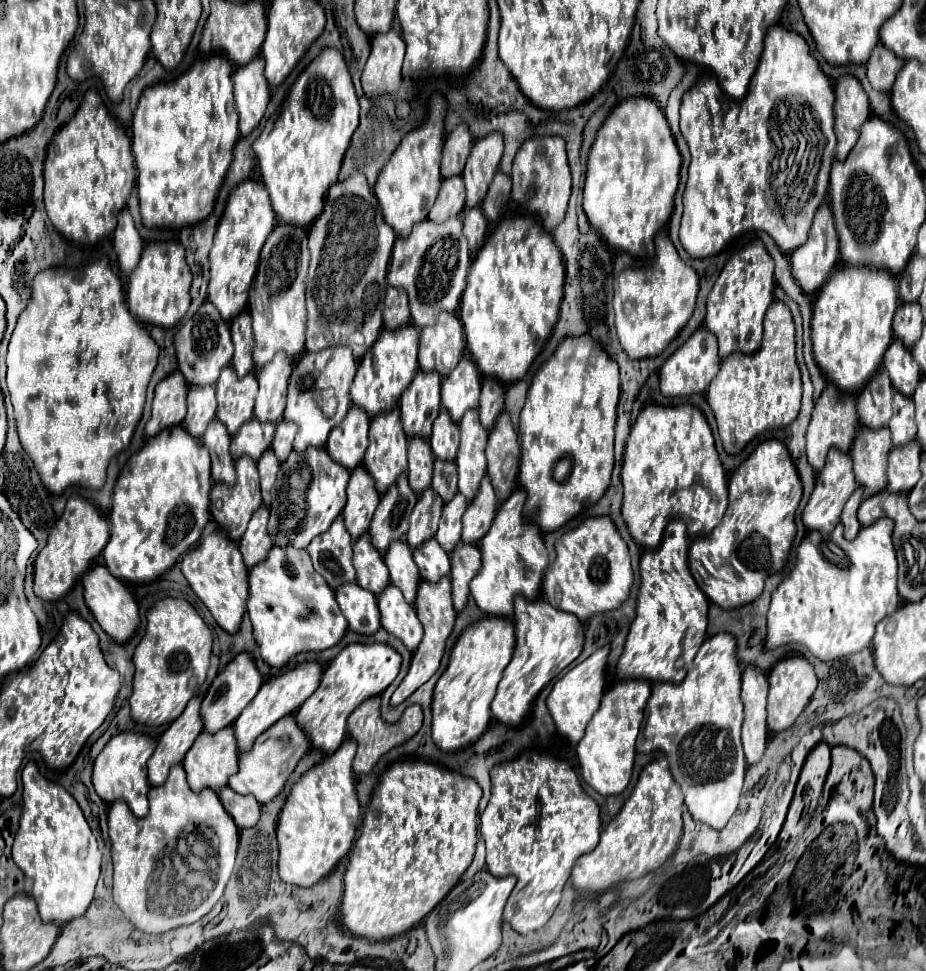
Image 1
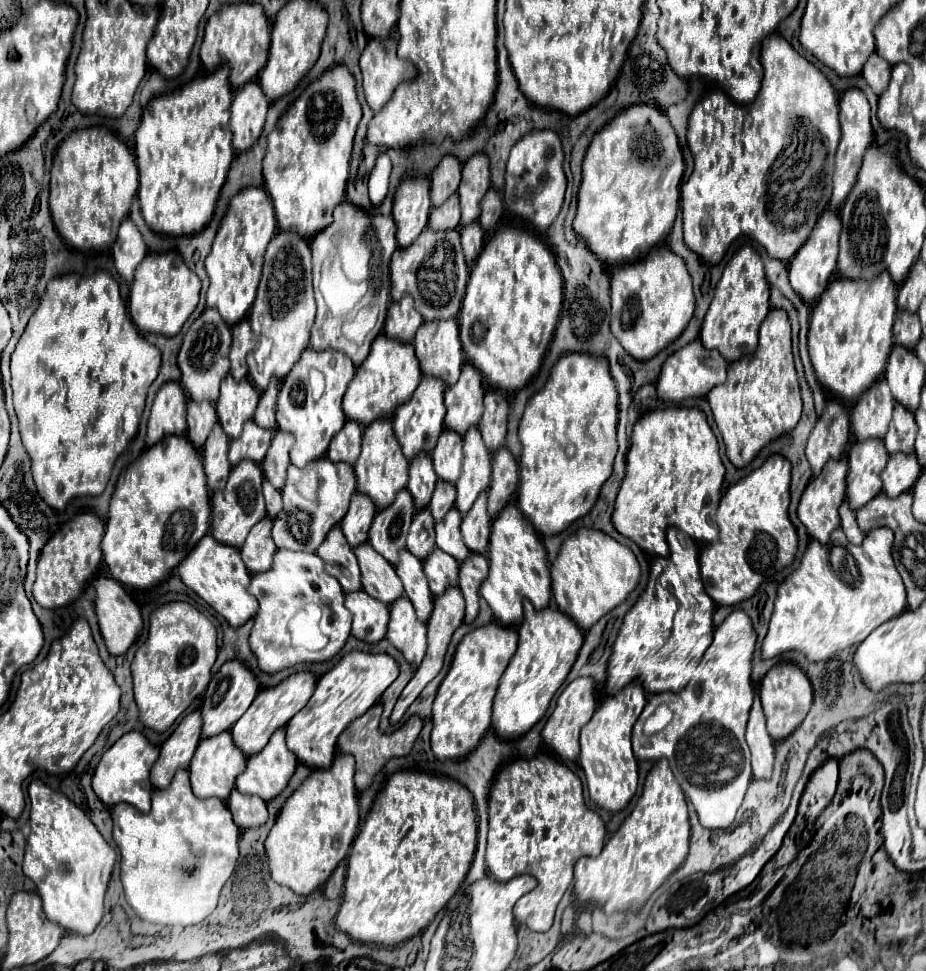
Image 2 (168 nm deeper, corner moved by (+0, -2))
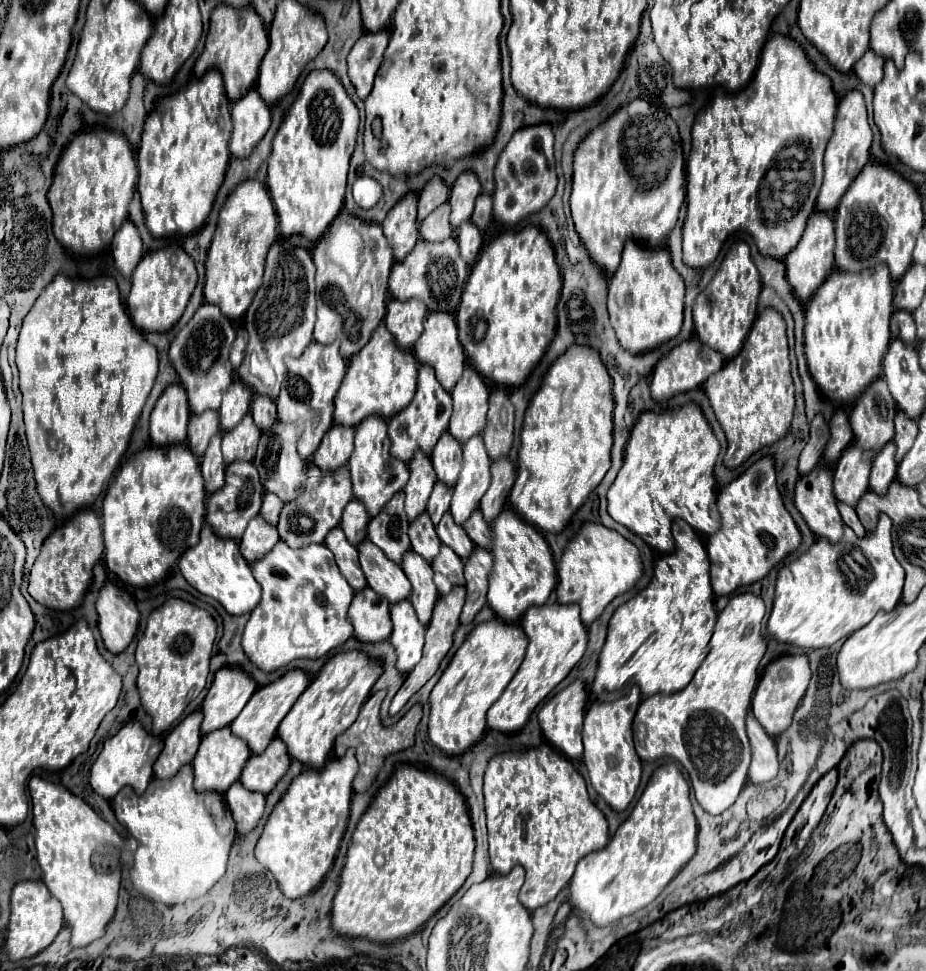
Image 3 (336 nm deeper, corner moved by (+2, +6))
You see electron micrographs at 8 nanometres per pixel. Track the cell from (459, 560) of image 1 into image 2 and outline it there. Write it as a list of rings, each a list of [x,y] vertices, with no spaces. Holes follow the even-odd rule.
[[[472,553],[466,561],[460,563],[460,591],[466,599],[466,617],[464,623],[472,623],[480,609],[480,585],[488,575],[488,559],[480,553]]]

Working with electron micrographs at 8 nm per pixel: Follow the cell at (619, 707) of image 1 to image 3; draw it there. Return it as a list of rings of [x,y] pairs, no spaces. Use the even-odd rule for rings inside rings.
[[[634,685],[628,695],[616,701],[594,701],[584,717],[582,741],[584,741],[584,765],[590,775],[590,783],[594,791],[616,811],[624,811],[628,803],[634,799],[636,789],[640,785],[642,765],[640,757],[634,751],[632,741],[632,719],[642,701],[640,689]]]

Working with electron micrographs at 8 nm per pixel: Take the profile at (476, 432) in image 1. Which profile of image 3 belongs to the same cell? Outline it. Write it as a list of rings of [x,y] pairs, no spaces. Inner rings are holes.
[[[480,435],[470,437],[464,443],[464,461],[458,483],[454,487],[454,497],[450,513],[458,525],[462,525],[472,511],[478,509],[482,495],[490,485],[490,457],[486,453]]]

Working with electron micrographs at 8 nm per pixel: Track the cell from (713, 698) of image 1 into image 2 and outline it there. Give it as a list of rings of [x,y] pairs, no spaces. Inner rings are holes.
[[[740,609],[732,611],[724,623],[716,627],[714,641],[696,668],[698,675],[686,685],[686,689],[680,693],[656,693],[656,697],[650,697],[634,725],[632,749],[636,759],[668,759],[684,795],[692,801],[700,823],[706,829],[726,829],[732,825],[746,787],[752,781],[750,751],[744,741],[744,729],[754,701],[754,687],[750,681],[754,645],[756,631],[752,619]],[[658,705],[668,705],[674,717],[662,731],[648,737],[650,749],[644,749],[642,723]]]

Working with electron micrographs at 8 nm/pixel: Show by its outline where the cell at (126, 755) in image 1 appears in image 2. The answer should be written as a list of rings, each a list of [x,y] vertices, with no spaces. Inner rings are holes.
[[[130,731],[124,737],[120,737],[100,759],[94,777],[92,777],[92,787],[98,795],[98,799],[114,807],[116,803],[132,803],[140,811],[150,809],[150,795],[152,795],[152,783],[150,783],[150,769],[158,759],[158,749],[140,733],[140,731]]]

